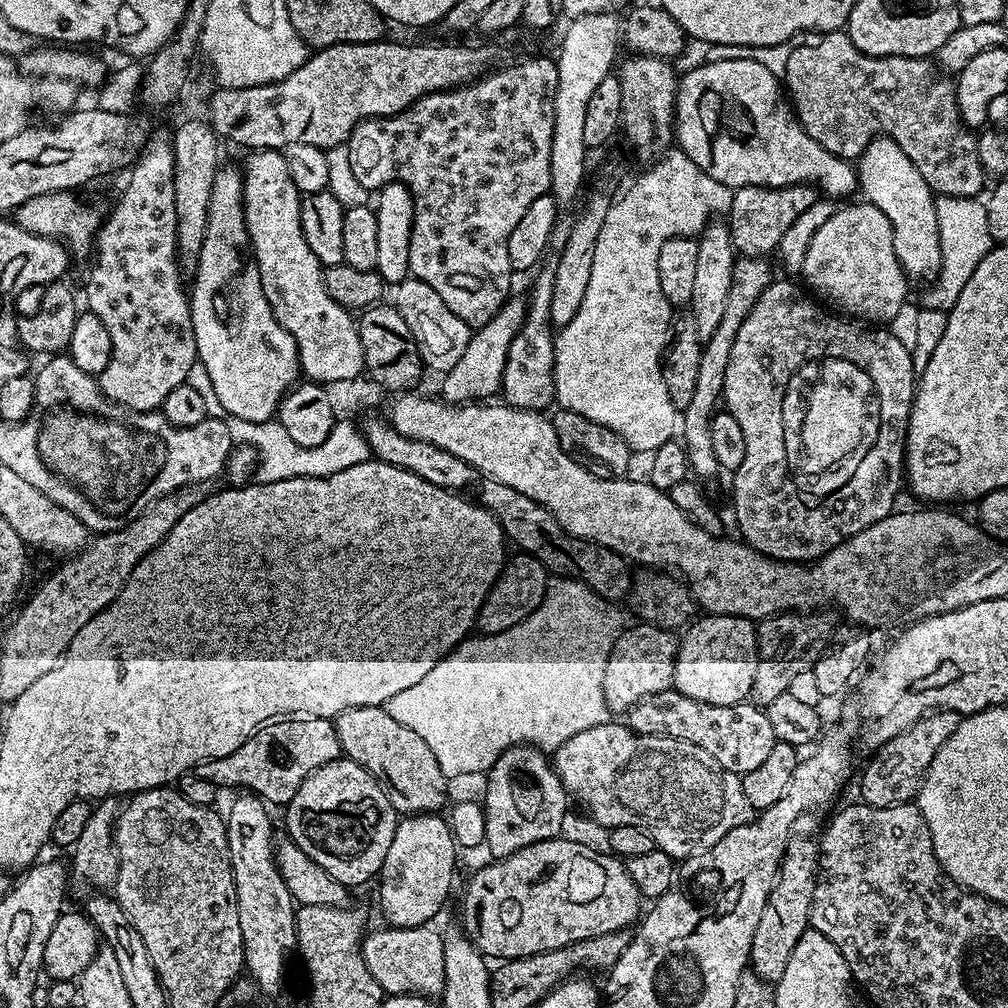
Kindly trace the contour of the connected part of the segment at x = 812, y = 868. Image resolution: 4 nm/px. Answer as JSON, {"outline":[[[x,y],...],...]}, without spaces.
{"outline":[[[789,839],[784,850],[784,861],[780,863],[780,872],[762,910],[762,918],[758,918],[758,930],[754,930],[754,942],[748,955],[751,972],[773,986],[779,982],[782,974],[786,974],[790,954],[794,954],[798,938],[802,938],[802,934],[809,931],[812,919],[812,899],[818,871],[818,844],[815,839],[796,839]]]}

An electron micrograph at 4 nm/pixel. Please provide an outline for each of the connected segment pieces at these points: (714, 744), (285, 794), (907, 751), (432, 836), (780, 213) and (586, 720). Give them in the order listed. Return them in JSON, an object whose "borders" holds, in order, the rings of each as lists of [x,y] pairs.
{"borders":[[[[675,690],[659,692],[638,702],[626,714],[626,723],[638,734],[655,734],[694,742],[694,746],[702,746],[702,750],[708,751],[718,761],[718,766],[726,766],[726,770],[737,774],[755,770],[778,743],[763,707],[752,702],[714,706],[688,698]]],[[[317,716],[285,718],[258,728],[249,740],[234,750],[234,754],[198,764],[194,772],[217,789],[240,788],[236,790],[247,790],[269,805],[287,806],[306,777],[341,756],[336,725],[331,719],[323,720]]],[[[927,712],[922,718],[918,718],[918,722],[902,730],[902,734],[890,738],[890,742],[871,753],[869,760],[872,761],[865,766],[864,773],[860,776],[859,799],[879,808],[913,803],[930,762],[934,762],[934,754],[938,754],[938,750],[942,750],[942,742],[946,742],[946,738],[950,738],[950,734],[958,730],[961,719],[959,712]]],[[[408,814],[397,823],[394,842],[390,842],[390,850],[386,850],[386,862],[382,862],[378,877],[380,908],[391,927],[416,928],[432,922],[439,914],[452,888],[456,851],[456,838],[443,815]]],[[[788,184],[785,188],[746,186],[735,189],[732,193],[732,205],[726,214],[733,249],[740,256],[767,257],[768,252],[775,253],[786,230],[816,199],[817,189],[810,184]]],[[[553,579],[542,606],[530,618],[510,626],[510,630],[502,630],[502,634],[476,634],[462,641],[451,654],[440,659],[426,678],[394,694],[386,705],[390,718],[414,730],[430,746],[442,774],[449,778],[472,776],[475,772],[486,774],[500,755],[516,744],[531,744],[545,754],[555,753],[566,738],[609,723],[602,678],[606,675],[606,658],[610,658],[610,650],[622,631],[616,608],[619,607],[613,601],[602,599],[580,580]]]]}

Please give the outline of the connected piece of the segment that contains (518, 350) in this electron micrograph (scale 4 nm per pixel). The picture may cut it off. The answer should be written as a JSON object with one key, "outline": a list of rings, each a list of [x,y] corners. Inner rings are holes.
{"outline":[[[551,267],[543,268],[535,273],[537,276],[532,284],[532,293],[526,296],[524,321],[518,334],[514,334],[514,342],[510,342],[510,350],[506,353],[506,368],[502,370],[500,383],[503,403],[510,405],[511,408],[531,412],[544,412],[547,404],[551,405],[556,398],[554,386],[556,341],[550,318],[550,294],[554,290],[554,274]]]}

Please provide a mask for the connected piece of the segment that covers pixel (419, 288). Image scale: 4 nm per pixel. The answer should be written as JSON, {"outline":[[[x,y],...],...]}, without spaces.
{"outline":[[[409,278],[395,285],[391,289],[390,300],[398,314],[402,314],[406,326],[410,326],[410,334],[414,334],[414,342],[418,346],[418,354],[424,360],[425,369],[432,371],[433,368],[437,374],[449,372],[466,351],[473,329],[462,322],[462,318],[458,318],[458,314],[454,314],[446,302],[442,302],[434,286],[426,286],[426,282],[421,280]]]}

